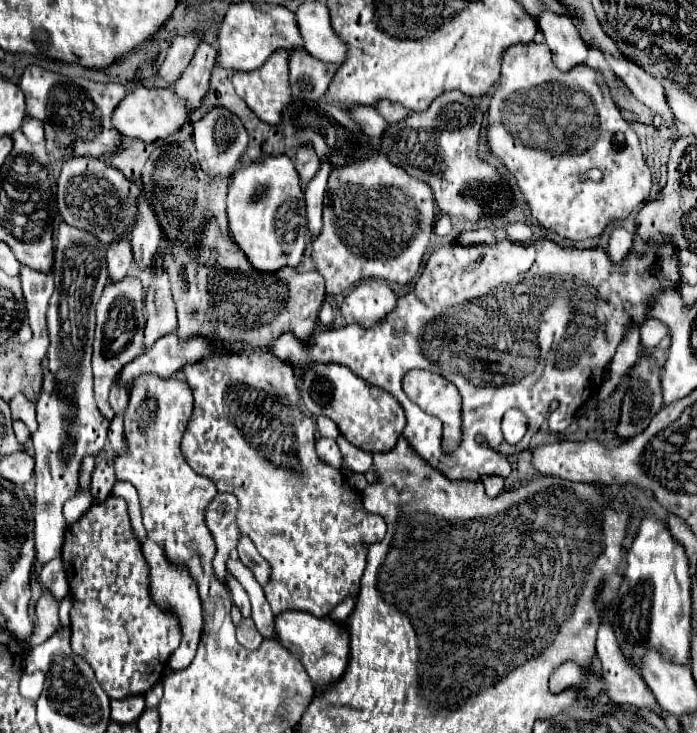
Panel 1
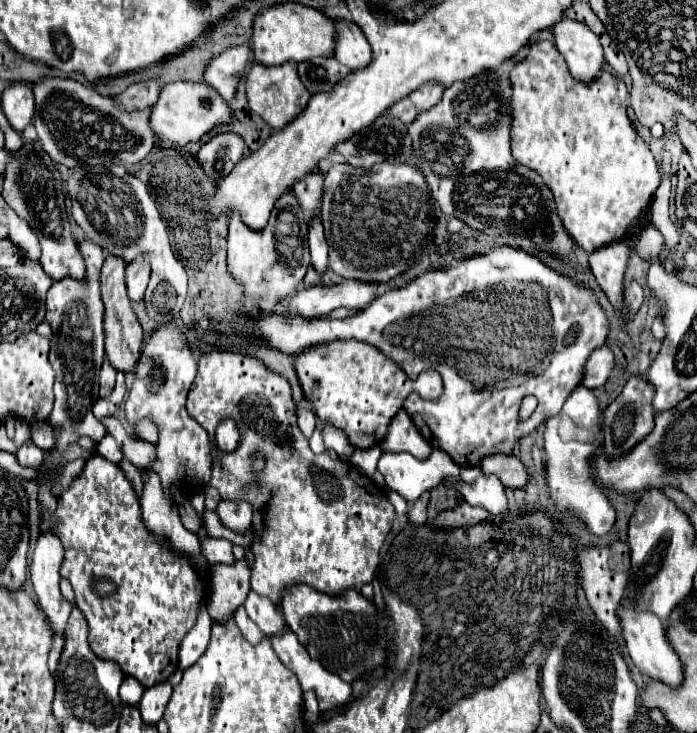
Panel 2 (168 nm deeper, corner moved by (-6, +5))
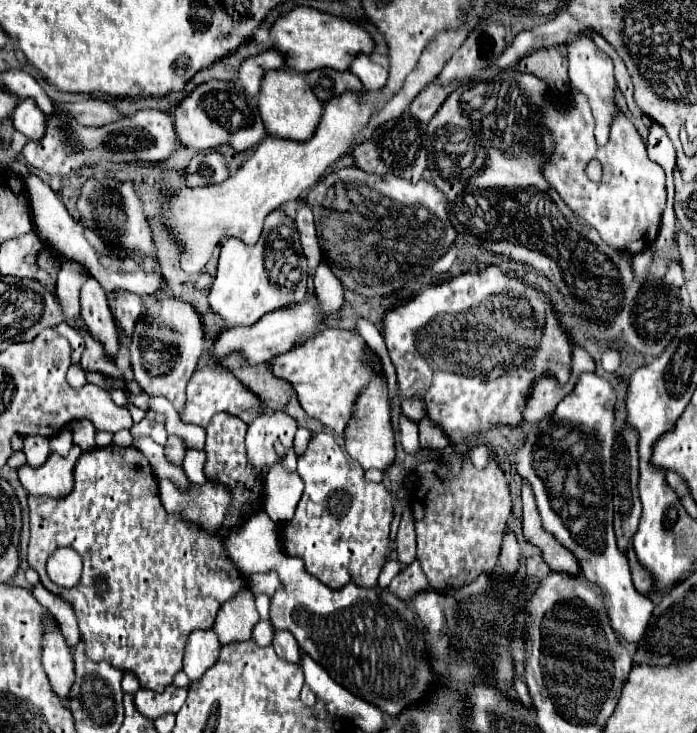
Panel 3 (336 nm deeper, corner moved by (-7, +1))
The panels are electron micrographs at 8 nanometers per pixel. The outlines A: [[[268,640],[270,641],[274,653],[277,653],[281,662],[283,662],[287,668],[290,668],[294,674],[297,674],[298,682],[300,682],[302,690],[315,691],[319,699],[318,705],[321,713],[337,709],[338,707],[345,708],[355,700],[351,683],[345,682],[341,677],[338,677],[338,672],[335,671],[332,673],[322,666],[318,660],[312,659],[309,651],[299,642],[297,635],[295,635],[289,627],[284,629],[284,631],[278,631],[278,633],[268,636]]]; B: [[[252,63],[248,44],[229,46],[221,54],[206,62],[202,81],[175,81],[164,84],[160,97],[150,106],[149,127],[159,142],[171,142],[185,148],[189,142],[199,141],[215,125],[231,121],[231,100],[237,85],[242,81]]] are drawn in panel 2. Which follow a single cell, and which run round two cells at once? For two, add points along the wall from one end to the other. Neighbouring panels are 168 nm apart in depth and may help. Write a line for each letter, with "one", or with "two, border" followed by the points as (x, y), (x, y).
A: one
B: two, border (202, 81), (210, 85), (229, 103)

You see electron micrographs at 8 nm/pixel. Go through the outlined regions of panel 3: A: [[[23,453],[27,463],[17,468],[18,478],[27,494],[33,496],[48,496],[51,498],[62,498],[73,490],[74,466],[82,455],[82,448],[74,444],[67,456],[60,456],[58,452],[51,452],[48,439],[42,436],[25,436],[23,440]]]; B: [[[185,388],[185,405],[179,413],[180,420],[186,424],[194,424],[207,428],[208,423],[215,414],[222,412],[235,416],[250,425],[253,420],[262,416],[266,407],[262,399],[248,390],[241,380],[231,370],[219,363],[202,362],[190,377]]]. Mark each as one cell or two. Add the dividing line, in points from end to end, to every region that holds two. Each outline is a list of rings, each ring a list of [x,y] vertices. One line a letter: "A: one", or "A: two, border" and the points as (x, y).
A: two, border (51, 452), (40, 465), (32, 466), (27, 462)
B: one

